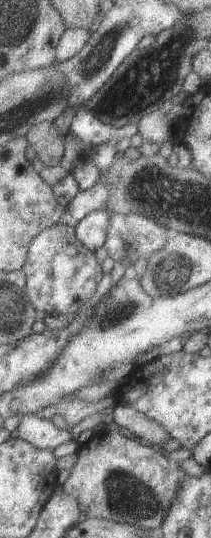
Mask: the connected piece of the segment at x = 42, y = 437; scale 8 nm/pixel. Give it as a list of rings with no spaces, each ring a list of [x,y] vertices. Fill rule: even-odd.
[[[35,414],[22,417],[16,430],[18,437],[29,441],[41,450],[56,449],[73,438],[70,437],[68,429],[60,430],[51,420],[41,419]]]

